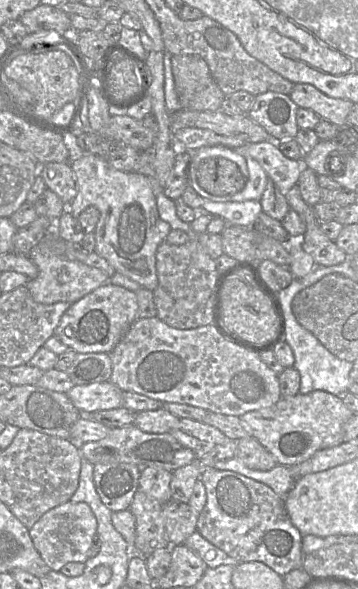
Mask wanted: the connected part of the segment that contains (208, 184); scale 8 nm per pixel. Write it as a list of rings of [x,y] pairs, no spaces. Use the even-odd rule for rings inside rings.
[[[224,157],[203,159],[197,170],[197,183],[213,195],[234,194],[244,189],[246,177],[236,164]]]

